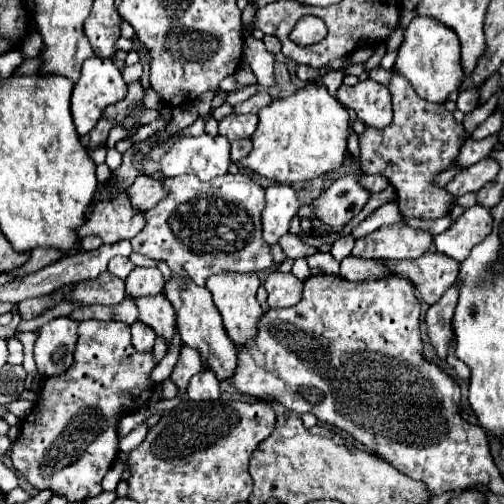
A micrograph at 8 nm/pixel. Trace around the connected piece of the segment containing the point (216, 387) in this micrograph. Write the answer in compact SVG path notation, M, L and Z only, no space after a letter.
M200 371L190 379L186 393L192 401L216 401L220 399L220 381L212 371Z

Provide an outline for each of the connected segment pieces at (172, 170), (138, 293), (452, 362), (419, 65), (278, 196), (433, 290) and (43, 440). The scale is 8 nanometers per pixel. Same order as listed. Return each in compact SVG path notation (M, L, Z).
M204 133L200 137L178 139L162 157L160 169L166 177L192 173L200 181L210 181L226 175L230 163L230 141L222 135L212 137Z
M134 267L134 271L126 277L126 295L128 297L144 297L162 293L164 277L158 267Z
M452 339L452 343L450 343L450 351L448 351L448 365L456 371L456 375L460 377L460 379L464 379L464 377L468 377L468 367L460 361L460 359L456 359L456 355L454 355L454 339Z
M416 17L406 29L404 29L404 43L398 49L394 69L406 77L414 91L432 103L444 103L452 91L456 91L462 85L464 71L460 65L460 43L458 35L450 31L450 27L438 23L430 17Z
M270 185L266 187L266 207L262 211L262 233L266 243L276 243L288 233L290 219L298 211L298 199L290 185Z
M428 251L418 259L408 259L402 263L386 263L390 265L392 273L412 281L412 285L418 289L420 297L428 305L436 303L458 277L458 261L438 251Z
M82 321L78 327L78 343L76 343L76 351L74 351L74 363L62 373L56 375L54 379L44 379L42 389L40 389L40 399L34 405L34 411L22 421L22 429L20 429L20 437L16 439L16 443L12 445L12 463L16 467L16 471L20 475L24 475L34 487L38 489L52 489L56 495L66 495L68 501L84 501L90 497L96 497L98 493L102 493L102 477L106 475L106 471L112 467L112 463L118 457L118 433L116 427L120 423L120 419L128 413L136 413L138 409L146 407L146 403L150 403L152 393L154 393L154 381L150 377L152 369L158 365L158 361L154 359L154 351L134 351L132 341L130 341L130 325L122 323L122 321Z

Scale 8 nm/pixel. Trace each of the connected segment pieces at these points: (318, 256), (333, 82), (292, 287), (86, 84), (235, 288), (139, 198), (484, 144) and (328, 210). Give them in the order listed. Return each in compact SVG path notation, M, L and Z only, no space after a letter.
M317 251L315 254L307 257L310 268L318 267L323 273L338 275L340 264L329 252L322 253Z
M331 71L324 77L313 81L321 85L326 85L326 87L328 87L328 91L330 91L330 94L333 97L336 97L336 100L338 101L337 90L338 87L342 84L343 79L344 74L342 71Z
M272 271L264 283L268 291L268 305L274 309L292 307L302 297L302 281L292 273Z
M102 57L86 59L82 65L80 79L72 91L72 117L76 123L78 135L86 135L98 123L104 107L124 99L124 95L126 95L126 83L122 79L120 69L116 67L116 63L112 59L102 59Z
M226 271L222 275L210 275L210 279L206 279L206 287L210 289L214 305L222 315L228 337L234 341L236 347L246 345L252 339L252 335L256 335L256 323L264 313L256 299L256 289L260 287L258 273L250 271L250 275L238 275L236 271Z
M140 175L130 187L128 195L134 207L138 207L140 211L148 211L150 207L156 207L166 197L166 189L162 187L162 179Z
M494 133L494 135L486 137L486 139L480 139L480 141L468 139L462 145L462 151L460 151L460 157L458 157L458 165L460 167L470 167L470 165L486 159L498 143L500 143L500 135L498 133Z
M350 173L336 179L324 195L312 201L318 219L322 219L334 231L342 229L354 215L358 215L370 199L370 191L360 187L358 179L362 179L362 173Z

